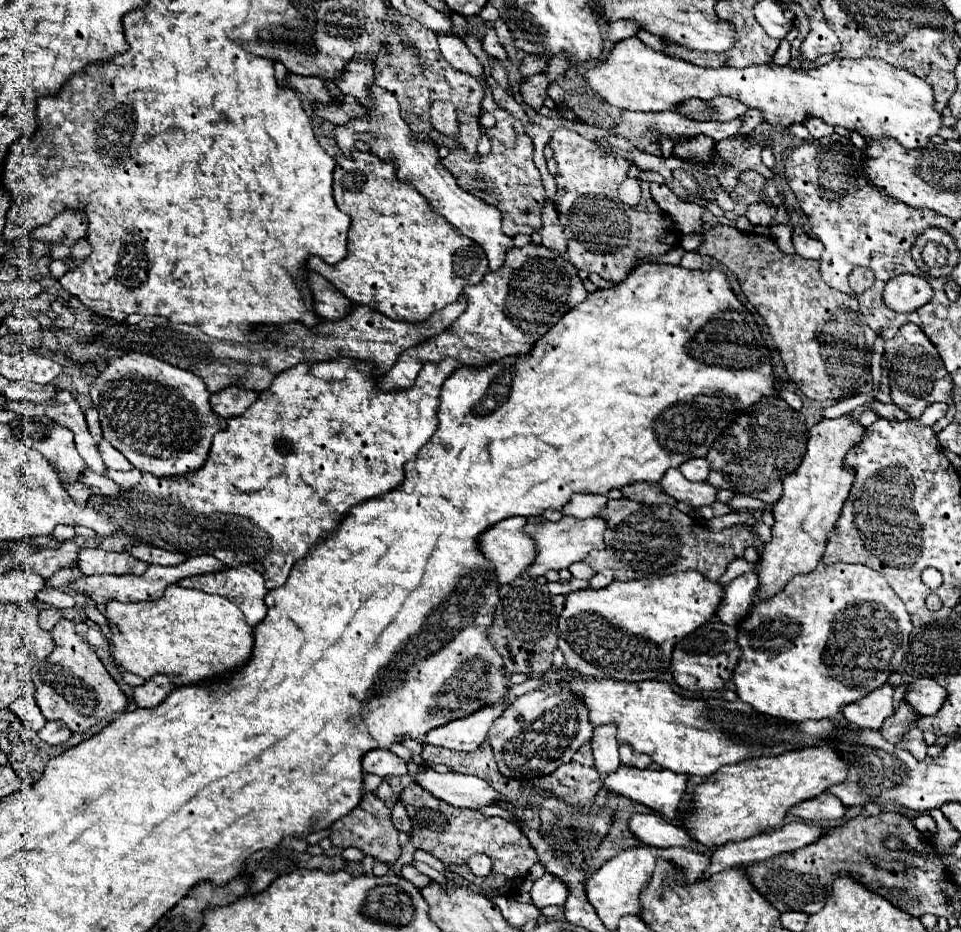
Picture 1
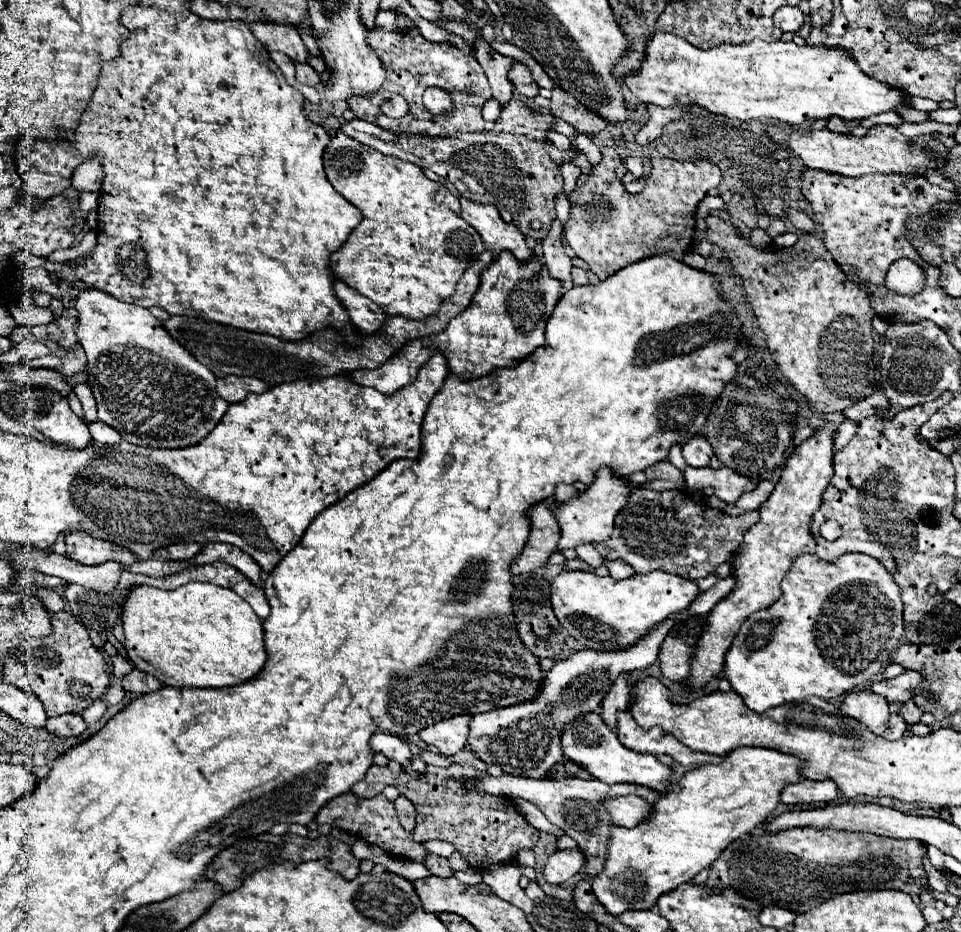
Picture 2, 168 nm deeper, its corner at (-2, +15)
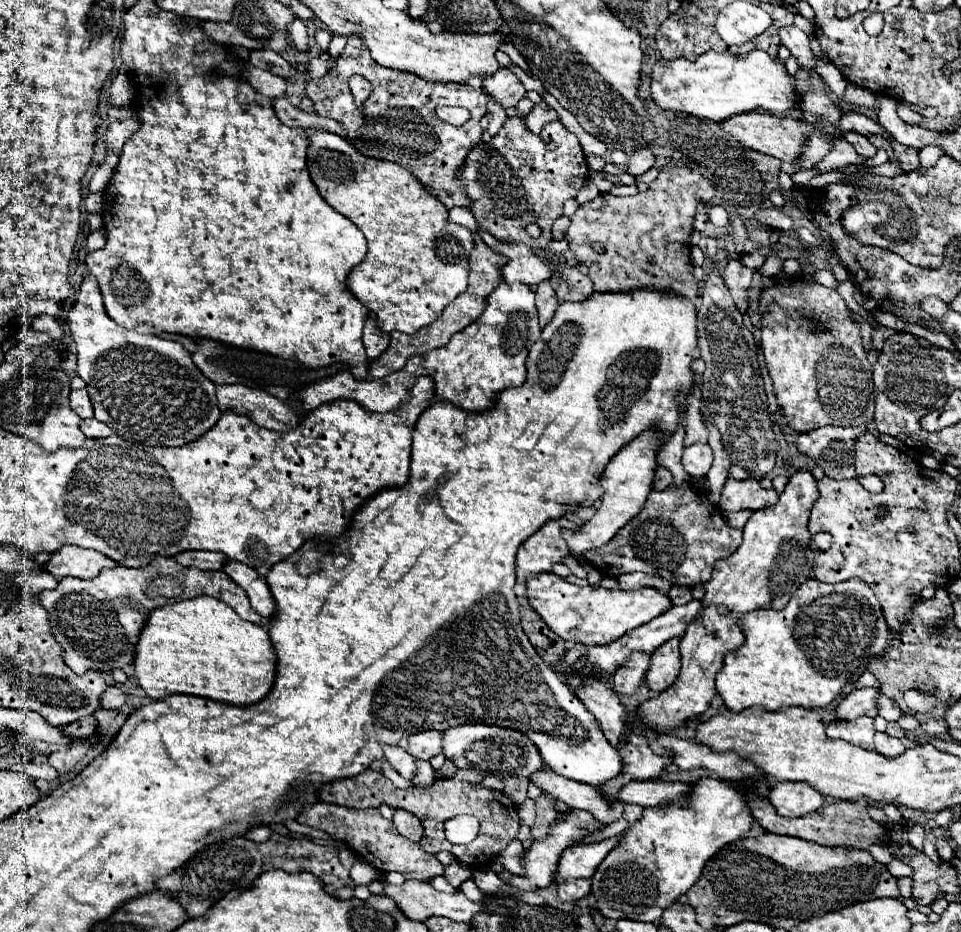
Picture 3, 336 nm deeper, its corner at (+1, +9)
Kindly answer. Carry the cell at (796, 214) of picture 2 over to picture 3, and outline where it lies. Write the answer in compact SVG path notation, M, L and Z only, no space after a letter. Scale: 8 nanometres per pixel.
M770 208L770 210L758 210L754 214L756 222L762 226L768 226L772 230L790 230L792 228L792 220L778 208Z

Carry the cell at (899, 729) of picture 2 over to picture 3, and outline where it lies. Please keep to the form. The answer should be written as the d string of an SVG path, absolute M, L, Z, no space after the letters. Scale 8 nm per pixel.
M878 732L878 734L876 734L876 746L874 746L874 750L876 750L878 754L888 756L888 758L896 758L896 756L904 754L906 748L902 746L902 742L900 742L898 738L892 738L892 736L884 734L884 732Z

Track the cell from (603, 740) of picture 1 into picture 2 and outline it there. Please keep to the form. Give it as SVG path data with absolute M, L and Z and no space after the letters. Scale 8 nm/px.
M619 676L609 694L605 696L603 704L601 704L601 710L599 710L599 716L603 718L603 722L615 732L615 724L617 724L617 714L627 710L627 704L629 704L629 698L631 698L631 684L627 682L625 676Z

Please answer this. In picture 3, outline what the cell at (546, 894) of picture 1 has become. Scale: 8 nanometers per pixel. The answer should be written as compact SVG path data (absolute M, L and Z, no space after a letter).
M612 836L592 844L574 844L562 852L558 864L558 876L562 880L568 878L592 878L598 864L608 856L612 848L618 846L622 836Z

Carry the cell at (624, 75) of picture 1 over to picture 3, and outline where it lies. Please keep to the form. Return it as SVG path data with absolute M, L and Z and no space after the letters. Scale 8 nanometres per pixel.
M710 50L696 62L686 58L657 62L652 74L652 96L664 110L686 112L698 118L722 122L728 116L756 108L764 108L774 114L790 114L800 106L800 96L794 94L792 82L794 78L786 72L784 64L778 58L770 58L762 50L754 50L746 54L746 58Z

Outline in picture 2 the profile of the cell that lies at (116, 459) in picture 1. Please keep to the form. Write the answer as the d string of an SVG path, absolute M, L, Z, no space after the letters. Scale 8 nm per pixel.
M99 420L89 424L89 432L93 432L93 440L95 442L105 444L105 446L115 446L115 444L121 442L119 432L115 432L115 428L107 428L107 424L103 424Z

